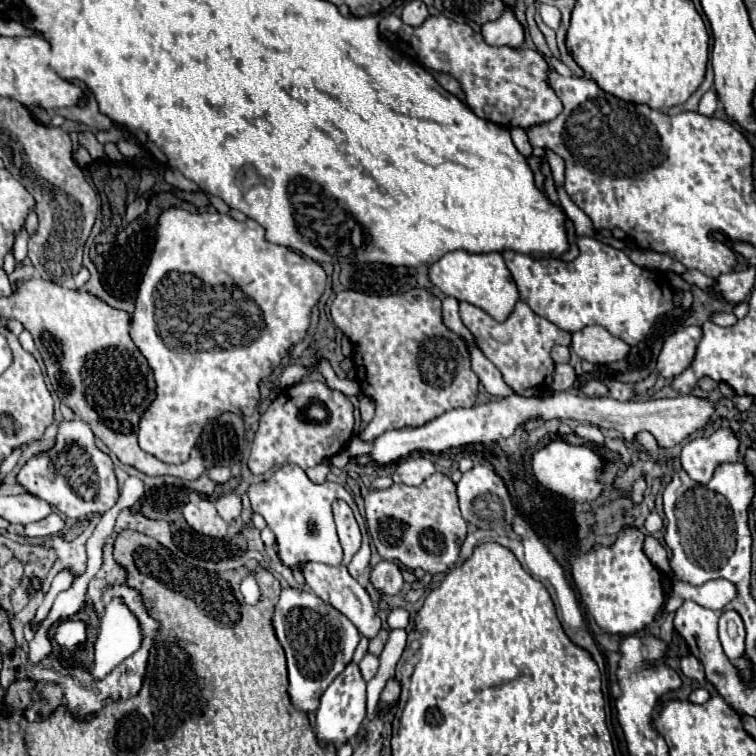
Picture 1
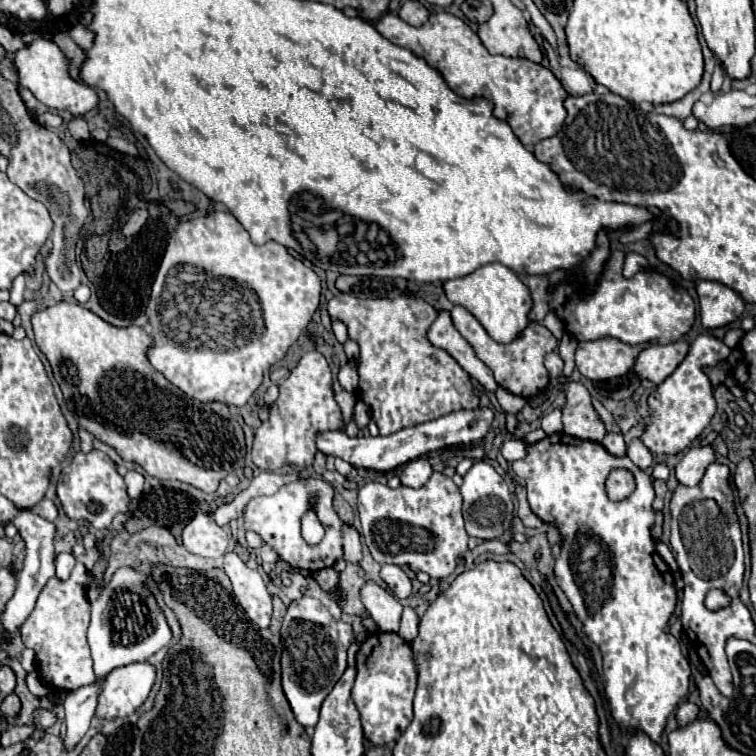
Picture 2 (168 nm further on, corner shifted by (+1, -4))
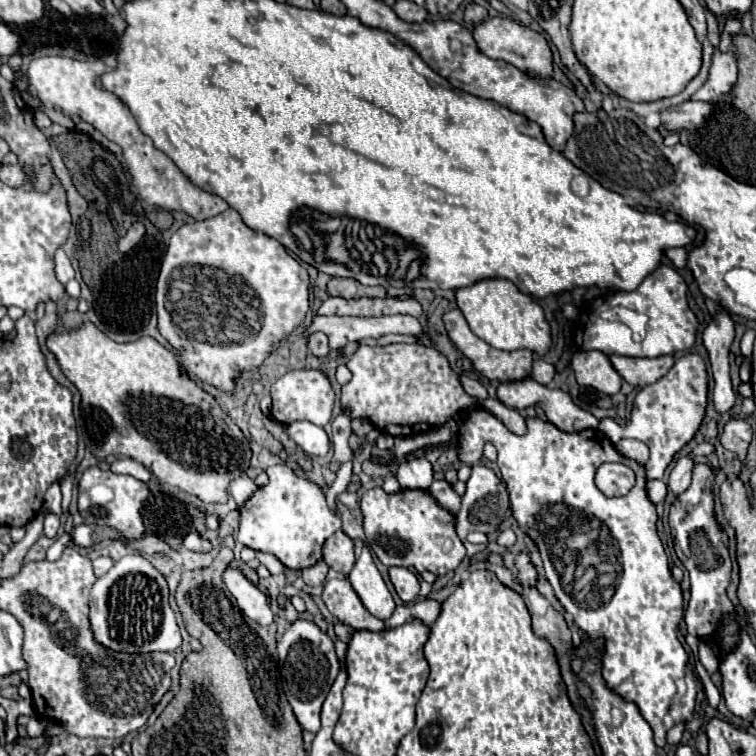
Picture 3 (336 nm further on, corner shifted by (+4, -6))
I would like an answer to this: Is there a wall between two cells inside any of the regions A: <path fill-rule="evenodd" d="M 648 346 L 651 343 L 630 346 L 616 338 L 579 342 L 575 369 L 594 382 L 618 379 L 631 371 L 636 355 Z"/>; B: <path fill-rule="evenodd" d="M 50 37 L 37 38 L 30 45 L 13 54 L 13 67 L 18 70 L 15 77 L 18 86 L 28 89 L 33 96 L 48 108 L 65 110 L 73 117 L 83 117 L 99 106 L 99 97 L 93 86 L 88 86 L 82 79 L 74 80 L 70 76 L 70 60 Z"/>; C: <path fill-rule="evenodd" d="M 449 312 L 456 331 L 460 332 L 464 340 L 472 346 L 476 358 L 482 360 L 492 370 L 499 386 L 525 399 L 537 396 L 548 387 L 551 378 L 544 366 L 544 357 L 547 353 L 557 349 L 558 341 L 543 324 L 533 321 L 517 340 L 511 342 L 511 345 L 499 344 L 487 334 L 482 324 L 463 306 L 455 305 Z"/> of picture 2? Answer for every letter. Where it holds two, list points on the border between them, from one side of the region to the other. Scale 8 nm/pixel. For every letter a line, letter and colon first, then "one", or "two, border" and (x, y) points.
A: one
B: one
C: one

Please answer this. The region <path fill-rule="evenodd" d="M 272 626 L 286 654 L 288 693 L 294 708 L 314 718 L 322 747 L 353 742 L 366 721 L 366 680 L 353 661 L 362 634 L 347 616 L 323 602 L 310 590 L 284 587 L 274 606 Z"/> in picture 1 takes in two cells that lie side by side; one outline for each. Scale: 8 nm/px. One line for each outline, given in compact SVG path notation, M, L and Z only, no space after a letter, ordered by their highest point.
M287 587L279 593L272 626L286 654L290 699L294 708L311 716L319 707L325 689L353 661L353 654L362 640L362 634L347 616L323 602L310 590L296 591Z
M351 662L345 670L329 684L321 695L319 707L316 708L314 726L318 743L322 747L340 746L340 744L353 742L362 723L366 721L366 680L356 662Z

